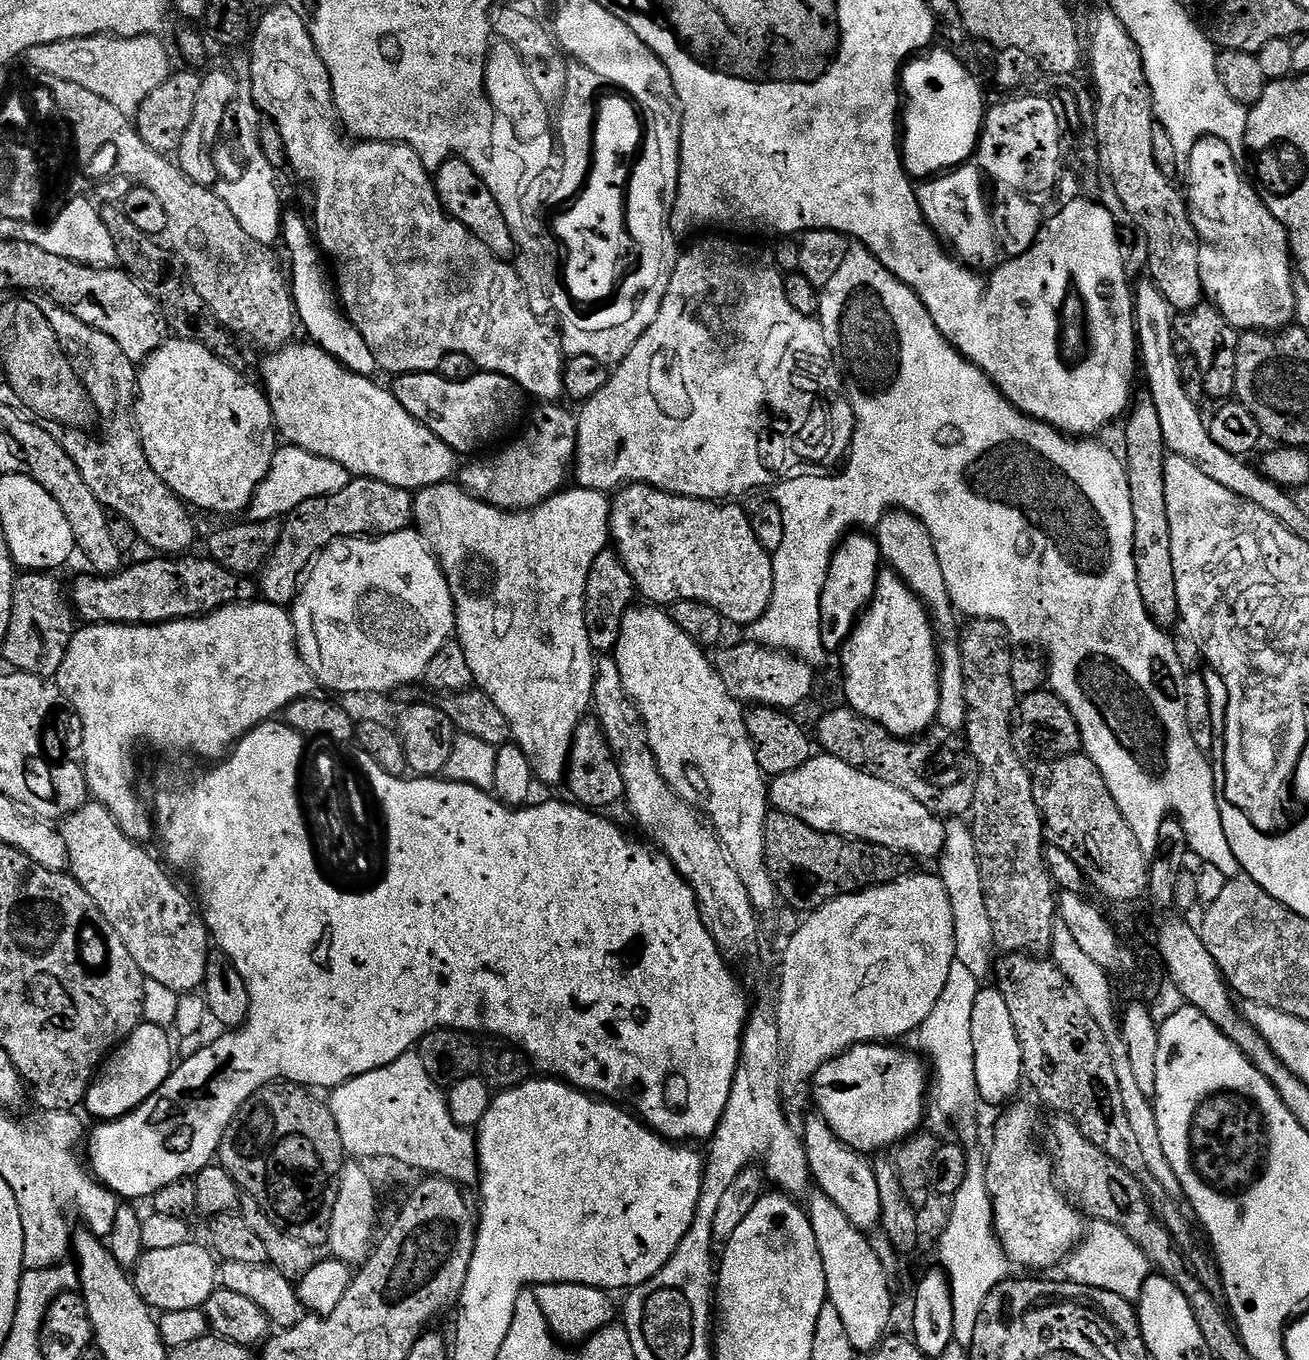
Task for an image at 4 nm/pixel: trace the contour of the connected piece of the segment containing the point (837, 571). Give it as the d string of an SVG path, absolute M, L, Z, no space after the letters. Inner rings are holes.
M849 534L840 541L840 545L832 553L832 561L828 567L820 599L820 633L825 653L836 654L844 647L844 643L848 641L850 634L856 629L856 621L864 615L868 603L872 601L872 595L876 589L876 579L880 576L881 571L882 559L879 546L871 535Z

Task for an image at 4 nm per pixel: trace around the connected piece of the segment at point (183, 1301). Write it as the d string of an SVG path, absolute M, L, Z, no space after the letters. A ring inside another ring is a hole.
M189 1242L174 1250L147 1250L134 1269L138 1294L149 1308L163 1314L203 1308L218 1287L218 1260L207 1247ZM136 1275L136 1276L135 1276Z

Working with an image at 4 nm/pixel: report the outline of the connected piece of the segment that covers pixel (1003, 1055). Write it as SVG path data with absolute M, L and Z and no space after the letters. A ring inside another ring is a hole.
M981 987L974 1000L971 1015L971 1041L974 1042L974 1071L977 1075L979 1099L988 1104L1004 1106L1013 1099L1024 1080L1024 1063L1022 1062L1022 1046L1018 1046L1018 1034L1014 1034L1014 1021L1010 1019L1010 1009L1006 1006L1006 998L1000 993L999 987Z

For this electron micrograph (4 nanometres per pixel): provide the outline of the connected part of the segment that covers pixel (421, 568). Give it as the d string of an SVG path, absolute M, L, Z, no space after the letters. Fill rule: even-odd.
M415 530L375 538L335 540L313 560L300 593L296 595L296 603L291 605L290 611L296 631L296 648L300 652L302 662L306 662L306 666L312 671L317 685L321 689L329 688L332 692L388 692L392 694L398 688L415 685L423 681L434 654L438 654L438 650L442 650L442 646L453 639L456 630L456 611L452 605L450 586L446 582L444 571L440 568L439 560L433 556L424 539L420 537L420 533Z

